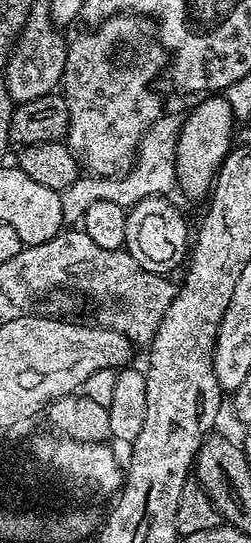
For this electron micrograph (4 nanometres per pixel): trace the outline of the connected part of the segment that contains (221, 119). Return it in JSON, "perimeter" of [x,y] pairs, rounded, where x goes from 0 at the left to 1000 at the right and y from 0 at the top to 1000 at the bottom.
{"perimeter":[[[873,173],[817,177],[769,204],[733,212],[721,247],[705,262],[705,333],[709,344],[741,350],[761,363],[829,359],[865,331],[865,313],[924,274],[928,225],[936,212],[916,190]]]}

